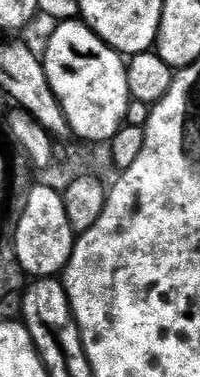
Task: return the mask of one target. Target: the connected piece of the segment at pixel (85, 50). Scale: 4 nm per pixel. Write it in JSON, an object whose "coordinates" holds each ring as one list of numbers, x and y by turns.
{"coordinates":[[76,19,58,22,53,37,48,41,48,50,42,63,49,87,53,87,53,95,57,103,61,103,61,111,65,111,65,119,72,134,76,138,79,136,83,143,110,143,113,135,117,135,117,131,128,120,127,108,133,105,127,78,127,61,115,49,108,47,87,24]]}

